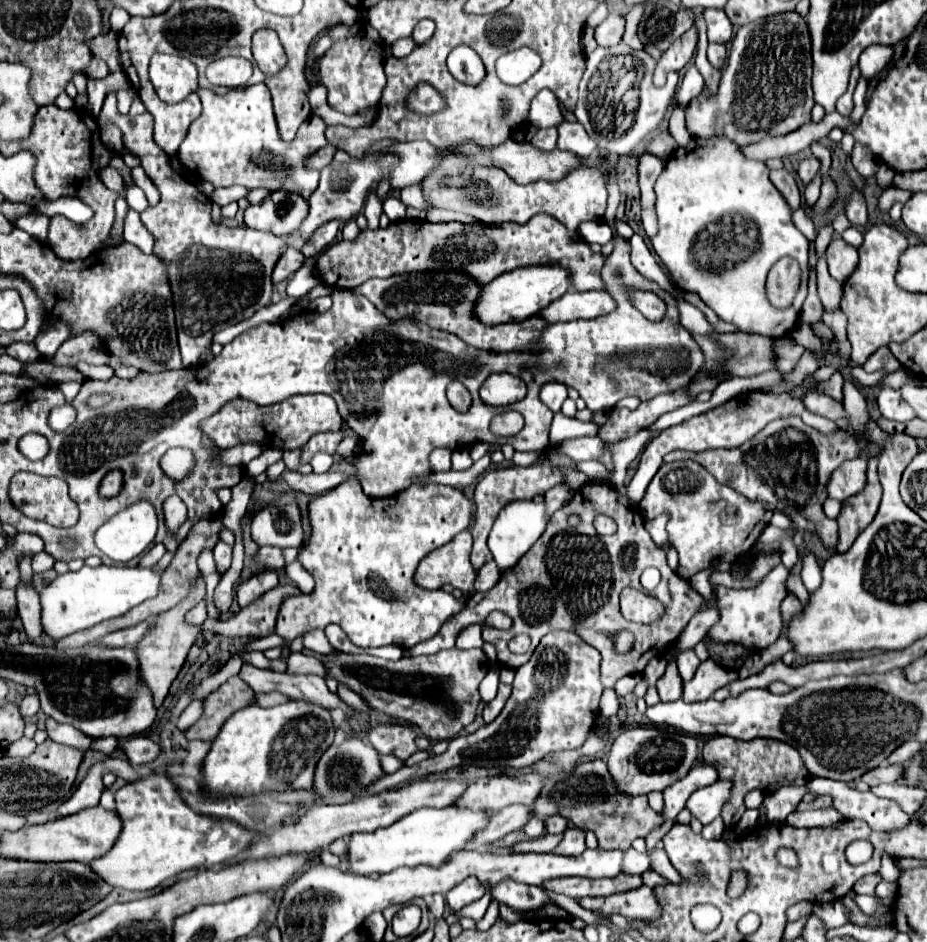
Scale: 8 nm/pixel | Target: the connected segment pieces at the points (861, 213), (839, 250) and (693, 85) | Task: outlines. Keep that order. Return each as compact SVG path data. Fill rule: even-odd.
M853 192L849 202L847 202L847 210L845 210L849 222L853 222L853 226L865 226L865 216L867 216L867 206L865 206L865 198L859 192Z
M831 240L825 254L827 254L829 274L839 282L845 282L857 268L857 260L859 260L857 248L849 246L845 240Z
M691 64L673 96L673 102L677 104L689 104L693 98L697 98L703 92L703 76L697 70L695 64Z

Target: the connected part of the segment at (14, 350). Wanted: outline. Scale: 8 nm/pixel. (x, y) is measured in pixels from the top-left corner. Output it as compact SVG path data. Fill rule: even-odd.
M13 342L11 346L7 346L7 354L15 356L17 360L23 360L23 362L39 362L41 360L41 354L37 352L33 342Z

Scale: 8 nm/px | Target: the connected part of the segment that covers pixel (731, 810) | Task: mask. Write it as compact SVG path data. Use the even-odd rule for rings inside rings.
M713 736L703 746L703 762L713 762L719 768L719 780L729 780L733 784L733 792L729 796L729 804L725 804L721 816L725 820L727 828L733 828L741 814L744 814L744 797L749 790L761 788L761 790L775 790L783 784L805 784L809 778L809 772L805 770L799 752L779 740L735 740L731 736Z

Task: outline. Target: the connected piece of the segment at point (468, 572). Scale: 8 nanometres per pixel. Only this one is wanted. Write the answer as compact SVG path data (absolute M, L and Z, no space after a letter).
M469 530L459 532L449 544L443 548L437 548L437 552L431 552L421 560L415 572L417 586L437 590L443 584L451 584L453 588L459 588L465 596L471 596L473 582L475 582L475 570L469 562L471 552L471 534Z

